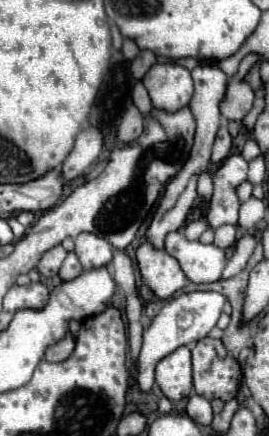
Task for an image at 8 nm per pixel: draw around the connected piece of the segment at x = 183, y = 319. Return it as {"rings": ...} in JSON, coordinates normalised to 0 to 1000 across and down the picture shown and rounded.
{"rings":[[[721,667],[721,672],[677,672],[647,686],[632,686],[595,718],[565,732],[558,750],[535,755],[528,764],[528,800],[513,814],[513,856],[506,856],[506,878],[528,897],[558,897],[572,883],[572,846],[587,828],[602,828],[617,814],[654,805],[677,791],[721,791],[743,778],[758,778],[781,755],[803,745],[825,704],[833,704],[840,681],[803,667]]]}

